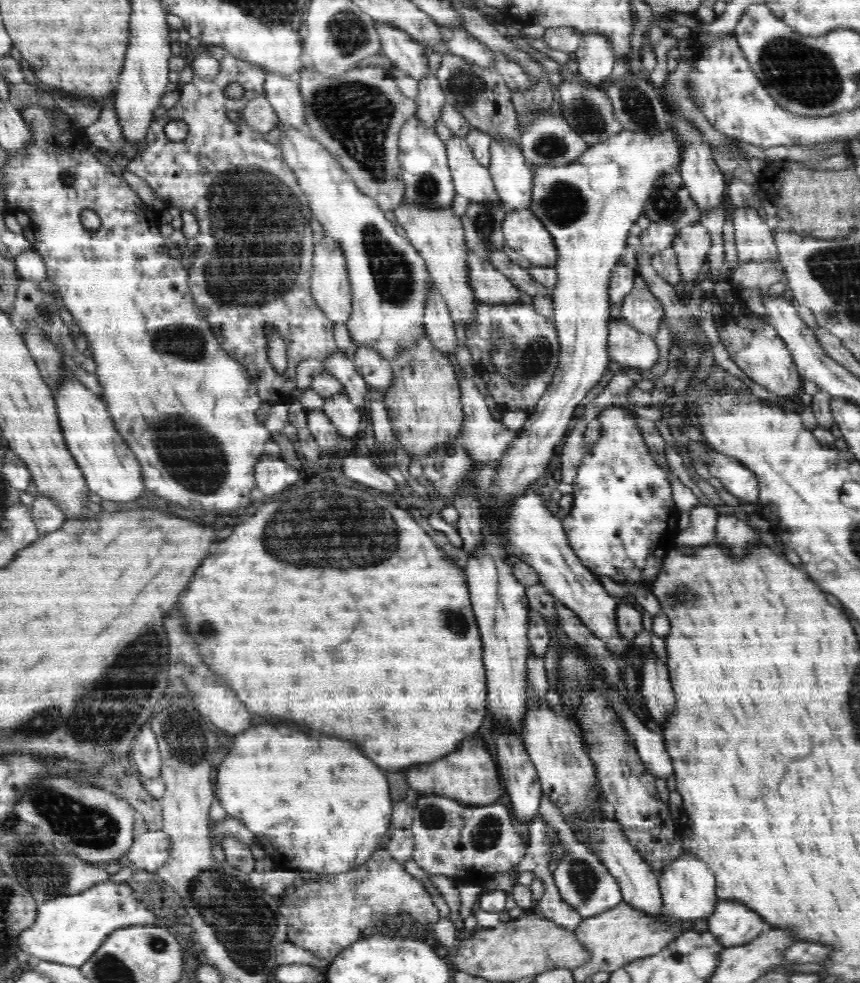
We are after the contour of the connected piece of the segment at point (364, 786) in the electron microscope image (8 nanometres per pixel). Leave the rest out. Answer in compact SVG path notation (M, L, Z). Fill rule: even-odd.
M260 724L260 726L252 726L252 728L246 729L244 733L238 733L238 736L234 738L232 750L227 752L224 760L215 768L217 770L215 796L228 815L241 820L256 835L257 842L264 849L266 856L272 858L276 868L284 871L297 869L298 872L310 872L310 876L316 876L320 872L332 876L338 874L338 872L345 873L364 864L370 858L372 852L376 852L378 846L382 844L382 836L390 828L393 802L390 800L388 780L384 778L382 770L376 764L372 764L368 758L364 758L364 754L358 748L354 748L350 742L330 738L330 736L320 736L320 734L310 734L308 736L308 734L292 730L292 726L294 724L276 728L276 726L270 726L270 724Z

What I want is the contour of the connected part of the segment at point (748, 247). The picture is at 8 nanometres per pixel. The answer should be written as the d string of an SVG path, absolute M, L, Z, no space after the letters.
M734 207L732 218L739 263L756 261L780 264L773 231L756 209Z

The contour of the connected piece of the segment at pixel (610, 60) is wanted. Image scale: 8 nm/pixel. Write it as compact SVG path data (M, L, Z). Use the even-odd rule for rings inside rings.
M588 31L582 34L580 46L572 55L578 62L578 74L591 86L599 86L612 74L616 59L604 35Z

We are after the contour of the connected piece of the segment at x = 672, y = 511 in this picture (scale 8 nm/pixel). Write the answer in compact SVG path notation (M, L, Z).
M608 406L600 412L600 440L590 445L580 462L573 481L573 504L570 516L564 520L564 530L574 553L592 574L609 576L615 582L654 582L662 572L664 558L673 553L677 536L681 531L678 517L681 510L676 508L672 498L668 472L656 466L649 448L643 441L633 416L621 406Z

